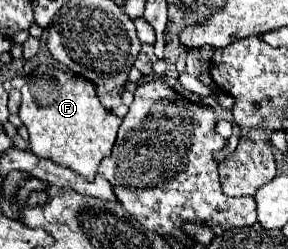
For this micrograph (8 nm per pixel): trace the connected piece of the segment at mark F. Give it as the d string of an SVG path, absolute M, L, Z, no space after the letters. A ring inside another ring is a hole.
M43 63L27 75L21 95L19 117L29 131L31 151L93 181L101 159L111 153L121 125L117 115L101 107L95 87L71 71Z

